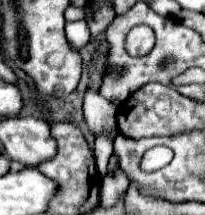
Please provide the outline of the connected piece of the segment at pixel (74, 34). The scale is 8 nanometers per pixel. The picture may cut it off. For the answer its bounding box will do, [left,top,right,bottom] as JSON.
[65,20,91,48]

